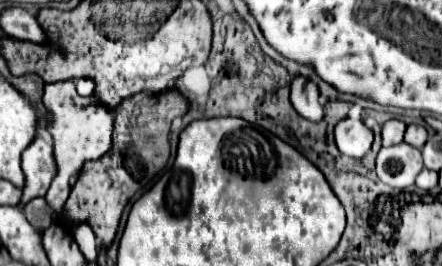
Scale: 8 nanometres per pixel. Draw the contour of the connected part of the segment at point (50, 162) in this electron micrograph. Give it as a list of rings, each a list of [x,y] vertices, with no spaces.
[[[36,136],[22,154],[22,170],[26,174],[26,186],[22,190],[22,204],[28,204],[32,198],[46,196],[46,190],[56,174],[52,146]]]

